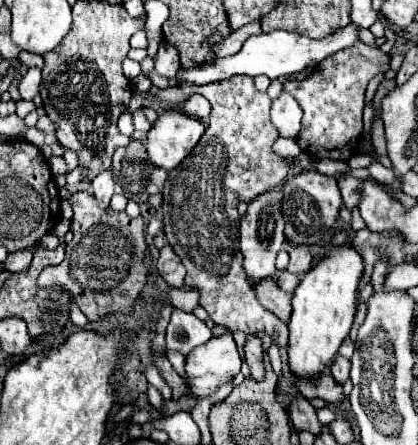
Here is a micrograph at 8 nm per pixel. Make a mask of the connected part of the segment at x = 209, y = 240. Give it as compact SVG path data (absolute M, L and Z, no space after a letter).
M232 77L228 81L208 83L202 87L184 83L182 87L158 89L152 85L148 93L158 97L160 105L165 108L184 102L194 93L202 93L212 105L204 137L180 163L180 167L168 173L162 191L164 233L168 245L186 267L184 285L200 289L200 305L208 311L216 325L242 333L268 333L280 347L284 377L292 381L306 399L318 395L328 403L340 403L342 385L334 383L330 373L322 375L318 383L302 383L302 379L294 379L294 375L290 375L290 365L286 363L288 327L274 319L274 315L258 303L256 293L242 269L242 255L238 251L240 217L236 207L240 201L250 203L254 197L274 189L288 175L286 161L272 151L272 143L278 139L278 129L270 123L270 97L256 91L254 79L250 77Z

